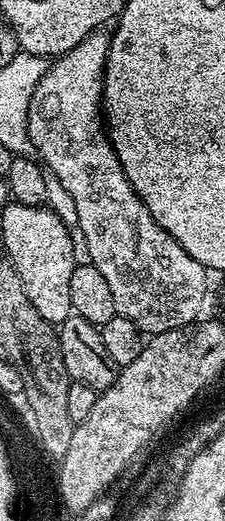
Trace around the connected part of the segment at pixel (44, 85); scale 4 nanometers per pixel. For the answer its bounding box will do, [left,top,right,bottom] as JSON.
[26,30,208,334]

